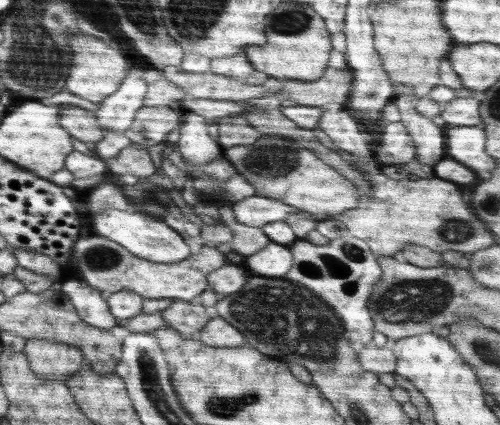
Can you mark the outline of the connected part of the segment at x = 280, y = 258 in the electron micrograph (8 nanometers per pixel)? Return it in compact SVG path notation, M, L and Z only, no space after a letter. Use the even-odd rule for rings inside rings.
M270 242L259 253L247 257L245 268L253 275L284 277L292 267L293 257L285 245Z

